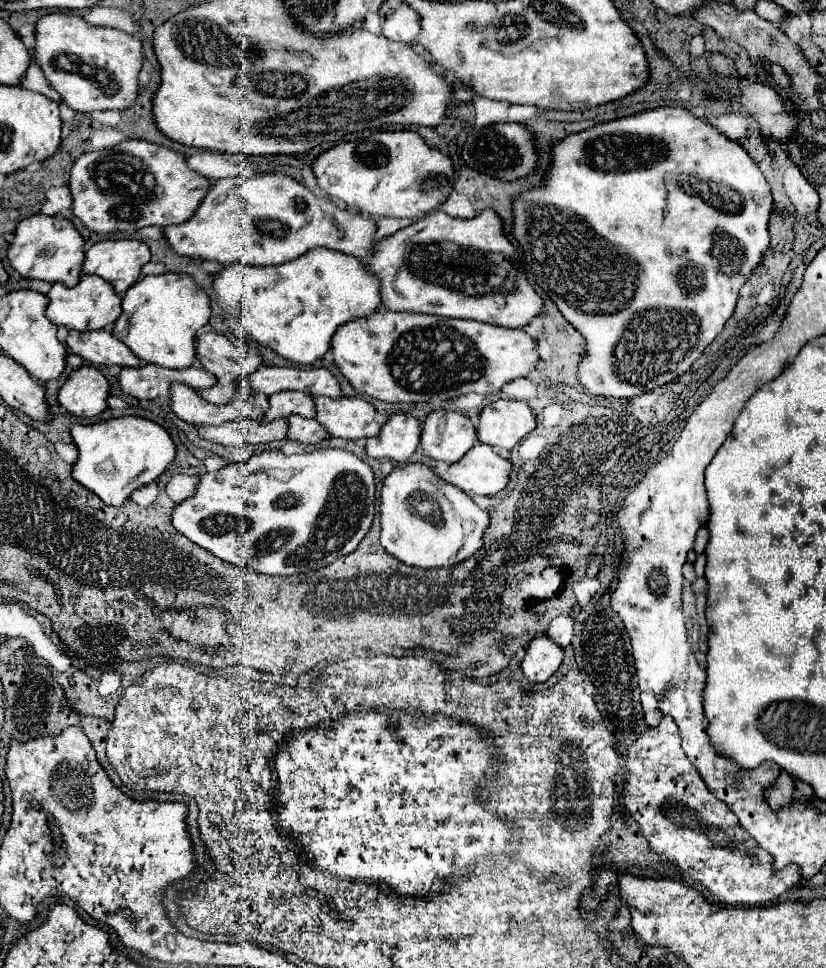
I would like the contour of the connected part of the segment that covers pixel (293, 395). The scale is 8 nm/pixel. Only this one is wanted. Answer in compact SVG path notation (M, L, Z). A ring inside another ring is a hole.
M276 392L270 398L270 408L260 422L270 422L276 418L288 418L290 414L298 414L304 418L314 418L314 402L310 394L304 392Z

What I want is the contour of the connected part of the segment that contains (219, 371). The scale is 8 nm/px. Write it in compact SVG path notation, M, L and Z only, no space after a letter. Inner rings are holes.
M206 332L206 334L200 334L196 338L196 360L200 362L200 366L210 372L212 376L216 376L216 384L212 388L206 388L206 390L200 390L200 398L208 400L208 402L214 402L214 404L224 404L224 402L230 402L234 396L236 396L236 390L240 392L240 384L246 376L250 376L258 366L262 366L262 356L258 352L256 346L248 344L248 346L238 346L230 340L226 340L224 336L216 334L216 332Z

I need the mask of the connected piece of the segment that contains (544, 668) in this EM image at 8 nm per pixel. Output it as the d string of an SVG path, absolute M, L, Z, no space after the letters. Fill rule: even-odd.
M538 636L528 644L520 668L528 682L540 684L546 682L560 668L562 656L564 652L560 646L556 646L548 636Z

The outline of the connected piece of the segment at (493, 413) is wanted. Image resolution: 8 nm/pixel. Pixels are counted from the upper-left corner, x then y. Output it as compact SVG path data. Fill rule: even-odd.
M496 400L482 408L476 432L482 444L512 450L534 428L536 416L526 402Z

